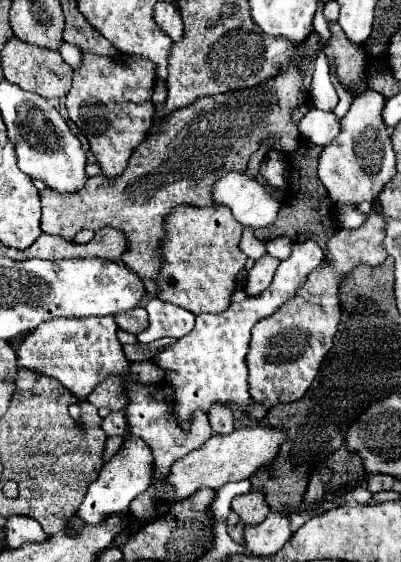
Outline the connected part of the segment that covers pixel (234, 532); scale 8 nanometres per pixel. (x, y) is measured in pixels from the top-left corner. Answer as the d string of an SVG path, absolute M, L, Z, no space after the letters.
M231 510L231 514L229 514L229 520L227 520L227 532L229 532L229 536L235 540L235 542L239 542L239 544L243 544L243 520Z

